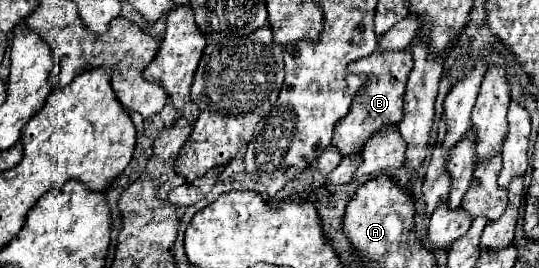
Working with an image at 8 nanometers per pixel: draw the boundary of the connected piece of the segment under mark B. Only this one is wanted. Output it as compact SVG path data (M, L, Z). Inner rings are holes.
M375 50L373 54L359 58L347 66L349 72L365 76L365 86L357 92L349 108L349 114L343 120L339 120L339 124L335 126L333 144L339 148L343 156L349 156L351 152L361 152L363 144L383 126L399 124L399 120L403 118L405 82L411 68L413 68L413 56L409 50L395 50L395 52Z

